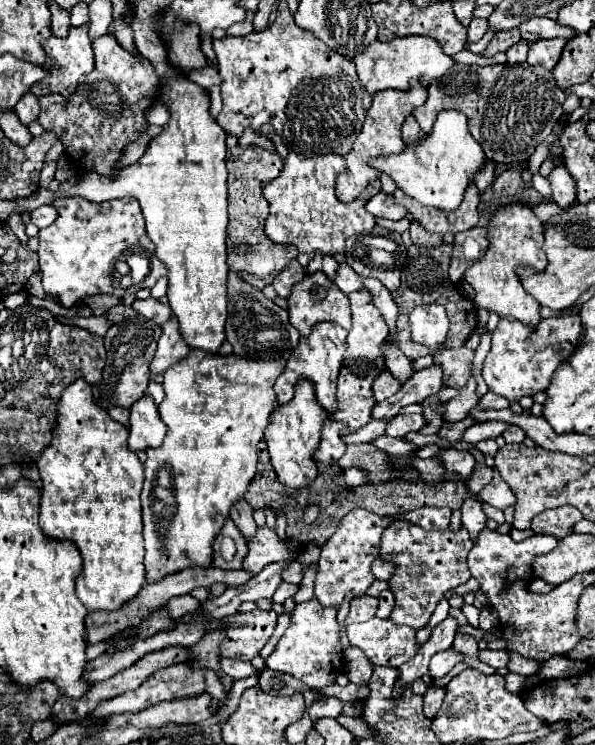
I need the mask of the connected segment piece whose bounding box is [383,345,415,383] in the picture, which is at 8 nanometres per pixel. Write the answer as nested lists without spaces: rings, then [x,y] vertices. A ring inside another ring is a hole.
[[[385,345],[383,355],[385,355],[387,369],[391,371],[391,375],[397,377],[399,383],[405,383],[415,373],[413,361],[403,357],[403,353],[399,353],[399,349],[395,349],[395,345]]]

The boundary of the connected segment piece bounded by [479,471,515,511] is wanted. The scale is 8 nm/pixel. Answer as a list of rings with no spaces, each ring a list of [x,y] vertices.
[[[495,471],[495,479],[489,483],[489,485],[485,485],[483,487],[483,491],[479,493],[479,497],[485,501],[485,503],[489,503],[489,505],[493,505],[493,507],[497,507],[497,509],[507,509],[507,507],[511,507],[511,505],[515,505],[515,493],[509,489],[509,485],[499,477],[499,473]]]

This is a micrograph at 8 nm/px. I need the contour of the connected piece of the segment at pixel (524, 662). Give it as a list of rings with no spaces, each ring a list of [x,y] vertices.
[[[511,653],[511,659],[507,663],[507,669],[511,673],[519,673],[519,675],[533,675],[533,673],[537,673],[539,667],[541,667],[539,661],[531,661],[519,653]]]

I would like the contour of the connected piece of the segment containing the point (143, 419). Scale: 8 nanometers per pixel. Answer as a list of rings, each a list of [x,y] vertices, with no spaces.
[[[143,395],[139,401],[135,401],[135,405],[131,405],[129,411],[129,447],[133,451],[159,447],[165,437],[165,425],[159,417],[157,405],[153,403],[153,397]]]

